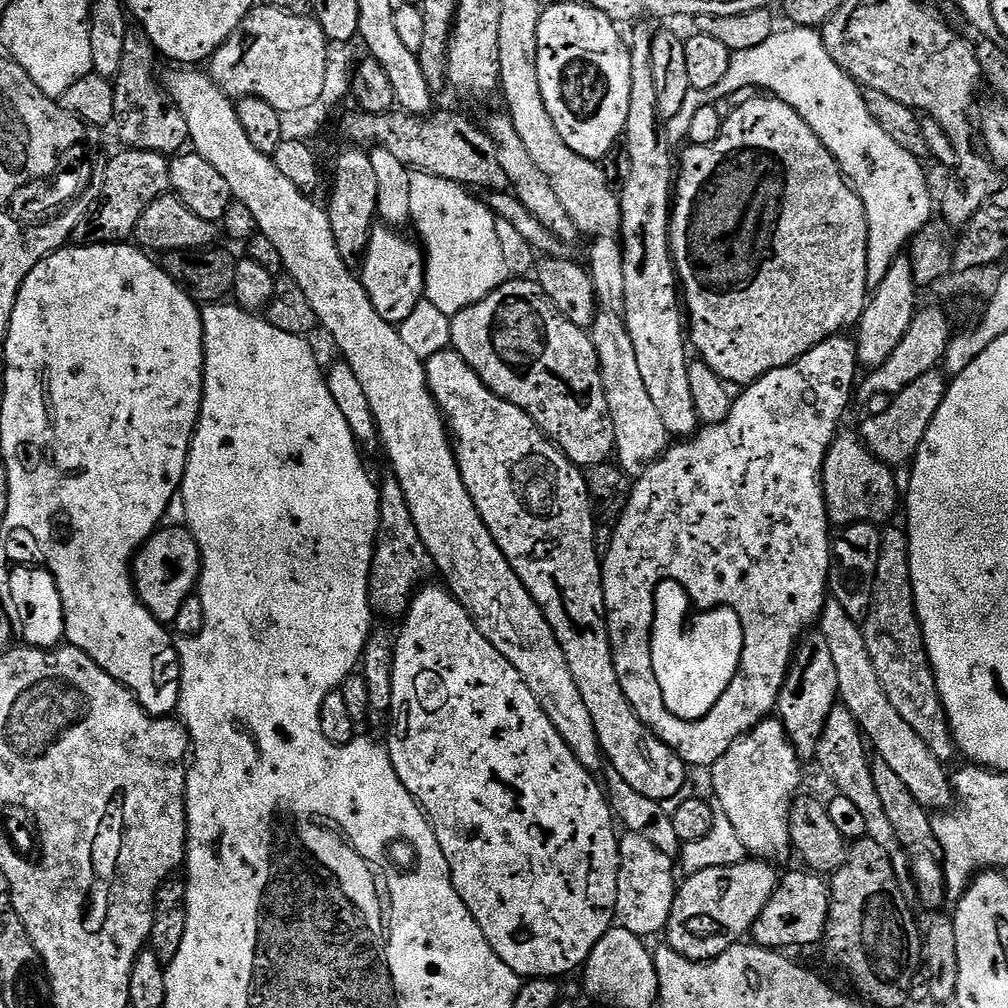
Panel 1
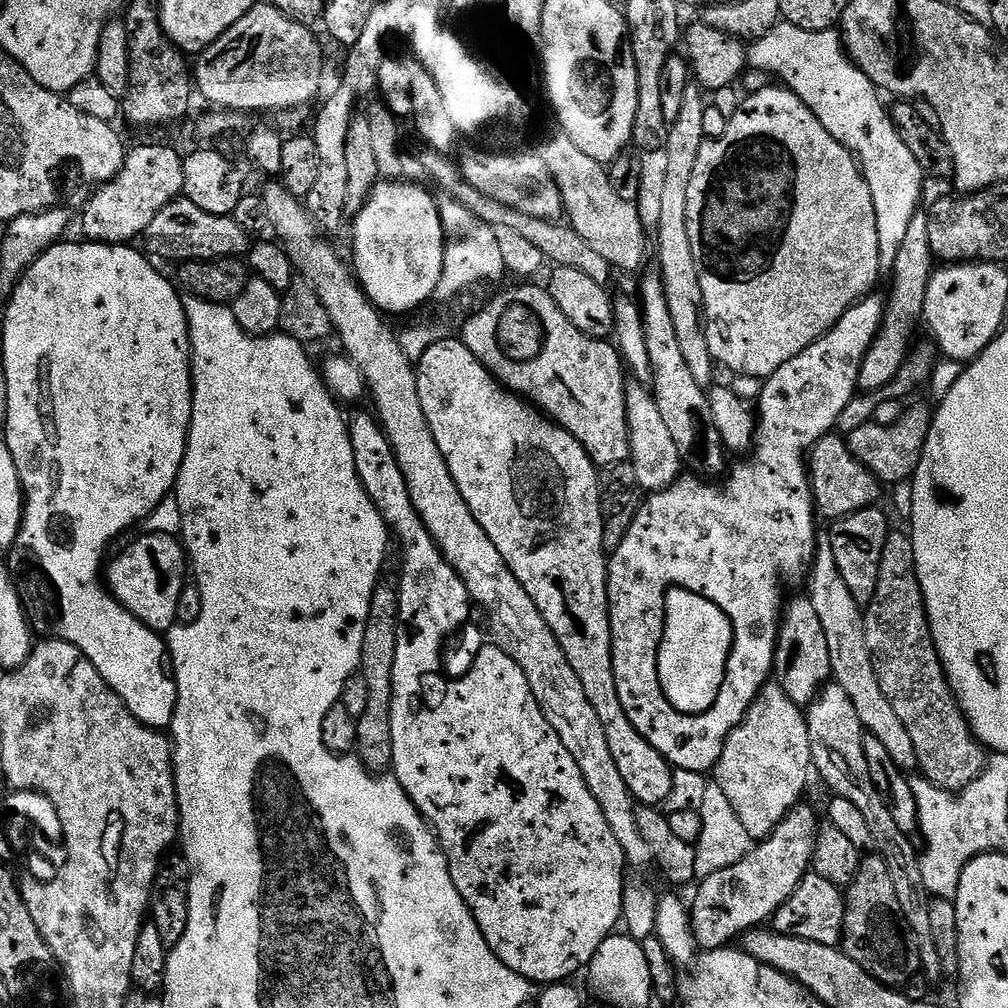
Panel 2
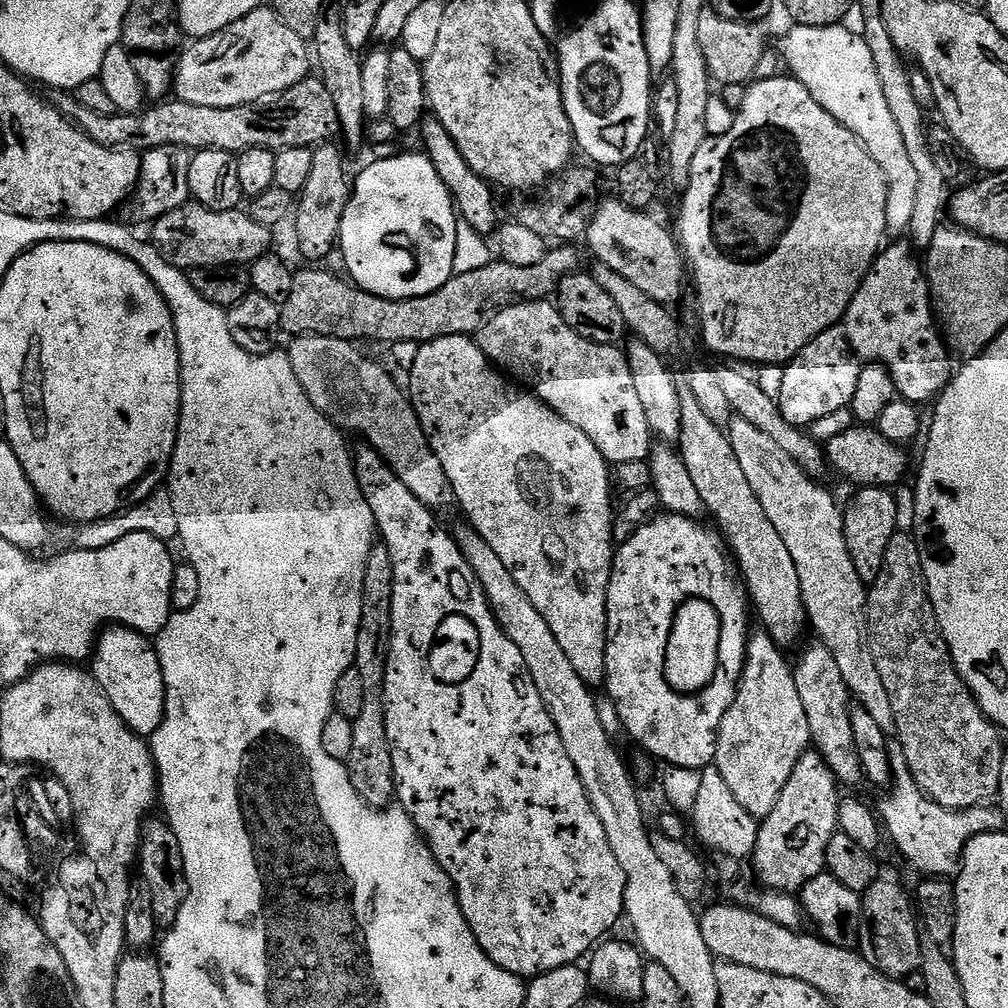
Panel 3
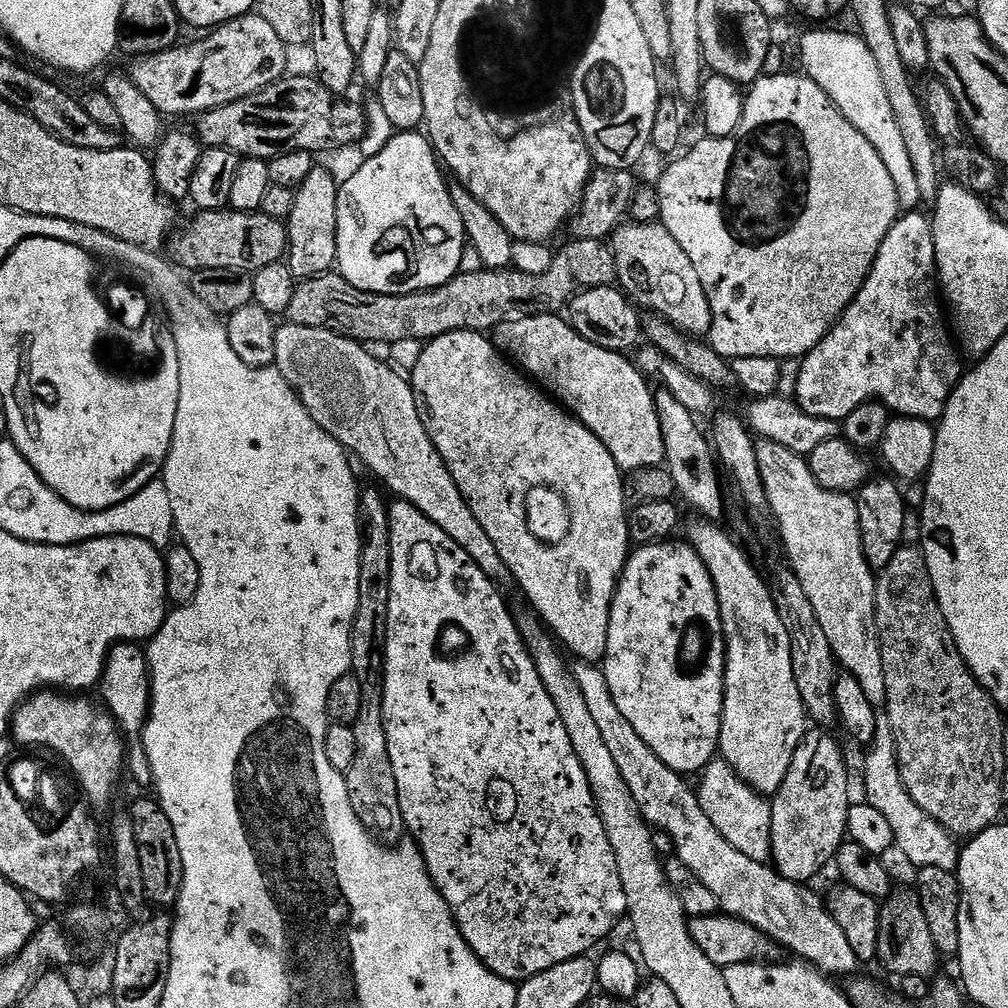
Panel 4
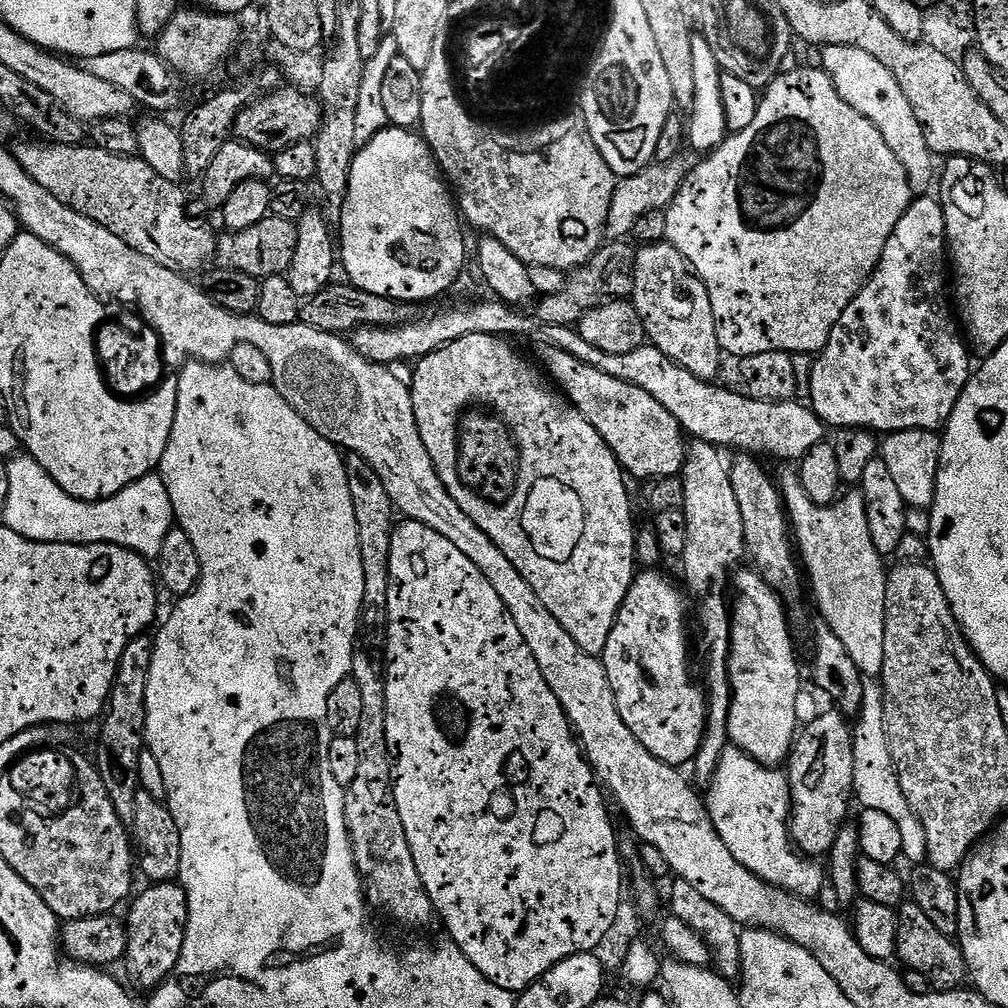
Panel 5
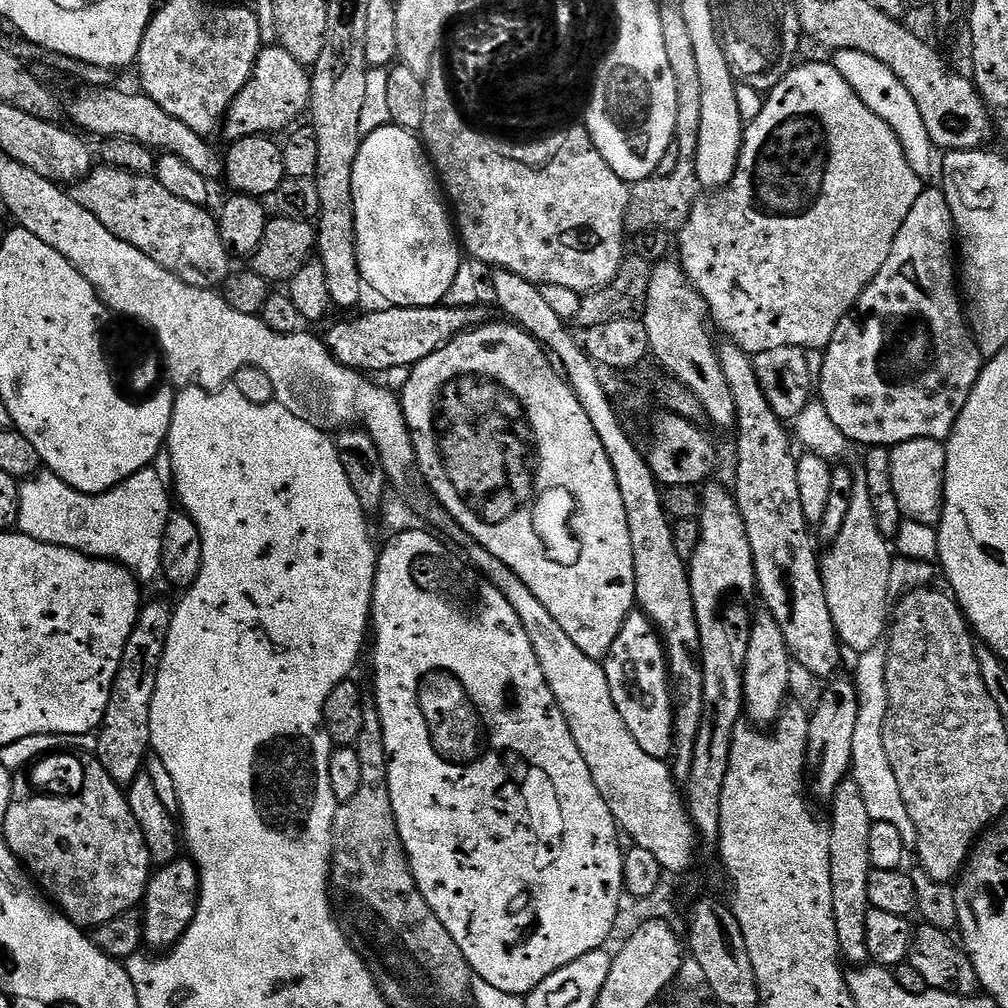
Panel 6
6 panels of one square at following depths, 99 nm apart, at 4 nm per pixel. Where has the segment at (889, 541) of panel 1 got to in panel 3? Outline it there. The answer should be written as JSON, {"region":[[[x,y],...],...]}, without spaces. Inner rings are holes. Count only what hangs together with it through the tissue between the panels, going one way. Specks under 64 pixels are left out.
{"region":[[[898,534],[890,538],[890,546],[886,546],[882,574],[878,574],[868,593],[868,638],[872,642],[878,674],[882,674],[882,686],[886,686],[890,706],[894,706],[895,735],[917,786],[935,804],[953,810],[979,808],[991,801],[988,799],[991,796],[993,799],[1000,791],[1002,762],[1006,759],[1004,744],[1000,741],[1002,732],[980,709],[974,694],[954,666],[928,593],[920,548],[911,535]]]}

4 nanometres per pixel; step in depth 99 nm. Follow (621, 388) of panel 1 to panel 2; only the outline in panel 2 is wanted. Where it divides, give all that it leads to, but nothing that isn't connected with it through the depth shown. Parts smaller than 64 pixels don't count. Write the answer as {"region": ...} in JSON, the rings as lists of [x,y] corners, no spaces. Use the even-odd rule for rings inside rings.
{"region":[[[635,382],[626,388],[626,416],[630,430],[630,462],[634,466],[634,474],[638,478],[638,486],[645,493],[661,492],[681,479],[682,461],[678,454],[678,442],[674,442],[667,426],[658,411],[656,397],[645,385]]]}

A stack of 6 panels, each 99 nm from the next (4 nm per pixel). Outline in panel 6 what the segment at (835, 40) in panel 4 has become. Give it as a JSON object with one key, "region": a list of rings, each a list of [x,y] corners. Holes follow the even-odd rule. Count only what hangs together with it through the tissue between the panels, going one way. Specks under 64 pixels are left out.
{"region":[[[842,50],[835,53],[834,63],[838,74],[842,74],[846,82],[850,82],[854,94],[858,94],[858,98],[862,98],[862,102],[866,102],[866,106],[870,106],[870,110],[874,110],[874,114],[878,114],[878,118],[882,118],[886,126],[894,130],[898,142],[902,142],[902,150],[910,166],[921,178],[928,178],[932,172],[932,152],[934,153],[930,133],[926,130],[921,111],[918,110],[918,102],[914,102],[910,90],[906,90],[894,70],[890,70],[890,66],[886,66],[878,58],[872,58],[870,54],[858,50]]]}

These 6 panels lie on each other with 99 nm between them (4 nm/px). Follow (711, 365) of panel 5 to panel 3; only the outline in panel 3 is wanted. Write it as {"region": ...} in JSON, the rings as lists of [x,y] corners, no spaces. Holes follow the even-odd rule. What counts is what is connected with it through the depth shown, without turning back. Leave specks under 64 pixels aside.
{"region":[[[618,198],[606,200],[597,207],[596,216],[593,218],[591,226],[588,227],[586,237],[586,243],[592,247],[592,252],[596,255],[595,259],[599,263],[610,266],[610,270],[618,270],[618,274],[622,274],[622,278],[634,282],[634,286],[638,286],[638,290],[650,294],[650,298],[654,298],[658,303],[675,305],[675,300],[684,292],[684,272],[686,276],[686,260],[682,255],[682,248],[677,237],[673,233],[671,236],[654,217],[648,216],[652,214],[647,211],[636,212],[632,208],[627,208]]]}

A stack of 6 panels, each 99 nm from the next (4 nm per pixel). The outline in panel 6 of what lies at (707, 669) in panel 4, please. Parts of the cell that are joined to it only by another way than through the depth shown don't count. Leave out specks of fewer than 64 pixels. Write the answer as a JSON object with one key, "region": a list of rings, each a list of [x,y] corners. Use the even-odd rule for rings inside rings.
{"region":[[[633,610],[628,615],[618,638],[614,638],[614,646],[610,646],[602,663],[606,670],[606,682],[610,682],[610,698],[614,698],[614,706],[618,714],[622,714],[622,722],[626,722],[626,730],[630,730],[634,742],[638,742],[646,754],[667,761],[672,755],[672,689],[668,683],[668,663],[660,634],[643,612]]]}

